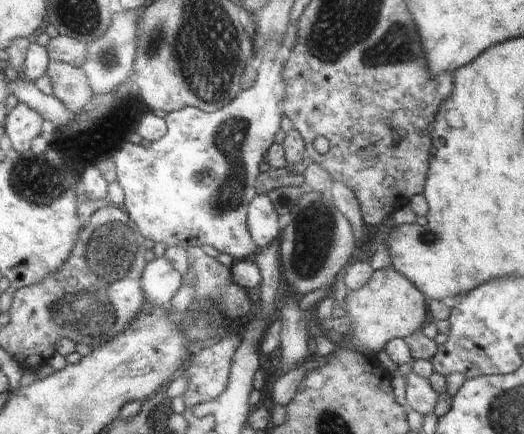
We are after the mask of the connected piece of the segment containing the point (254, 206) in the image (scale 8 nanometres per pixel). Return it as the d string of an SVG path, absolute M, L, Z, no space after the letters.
M257 195L247 210L247 225L250 227L252 241L259 248L267 248L279 237L282 224L271 199L266 195Z

